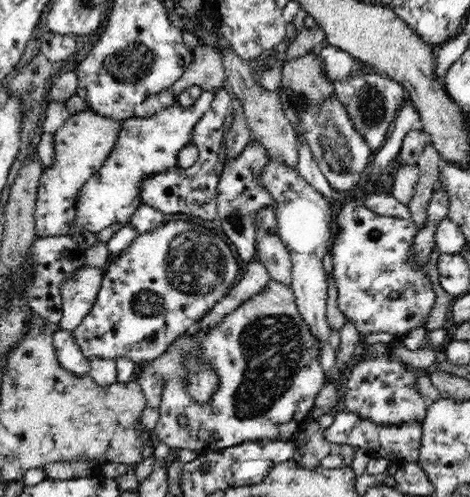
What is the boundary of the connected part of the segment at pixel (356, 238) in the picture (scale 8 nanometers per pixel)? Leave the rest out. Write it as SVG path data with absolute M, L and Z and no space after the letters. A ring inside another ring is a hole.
M357 199L343 204L339 210L340 212L335 218L337 233L330 246L330 259L333 262L332 275L336 289L338 289L339 309L357 326L360 336L362 335L364 338L374 331L386 331L396 335L396 338L402 338L409 333L409 330L424 325L432 306L434 306L436 293L432 290L427 273L423 272L421 268L417 268L410 259L410 256L413 257L413 252L411 252L413 238L418 230L414 221L378 214ZM374 230L378 230L380 235L370 237L370 232L374 232ZM392 291L398 291L400 296L389 298Z

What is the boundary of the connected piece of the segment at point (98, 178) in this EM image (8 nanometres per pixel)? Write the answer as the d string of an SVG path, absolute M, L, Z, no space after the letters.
M202 91L198 100L190 107L182 107L175 104L170 108L164 108L160 112L156 112L150 118L138 118L136 116L127 118L121 124L121 129L117 139L115 140L114 150L110 152L108 158L103 162L103 165L86 181L86 184L80 188L80 196L76 202L76 222L84 230L98 233L104 228L113 225L114 222L126 224L131 219L133 212L138 208L141 202L141 180L147 176L159 173L160 171L173 170L177 164L177 154L186 148L191 142L191 132L194 125L200 120L205 112L211 107L214 92Z

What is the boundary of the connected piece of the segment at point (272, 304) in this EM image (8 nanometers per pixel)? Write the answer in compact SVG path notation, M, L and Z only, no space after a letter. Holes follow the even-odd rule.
M272 278L258 294L240 304L228 316L224 316L218 326L210 328L204 334L183 334L170 344L163 356L152 362L138 364L138 368L152 371L165 381L158 406L160 418L155 426L158 440L168 448L197 450L200 455L244 442L290 440L307 420L316 396L327 379L320 365L318 341L298 311L293 288ZM192 358L199 358L219 375L218 389L206 404L196 402L186 393L186 364ZM180 415L188 419L184 431L178 423Z

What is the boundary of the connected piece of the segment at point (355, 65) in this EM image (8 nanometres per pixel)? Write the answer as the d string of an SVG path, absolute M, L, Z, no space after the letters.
M329 45L322 48L318 57L323 62L324 73L328 75L332 84L350 75L362 73L364 63L337 47Z

